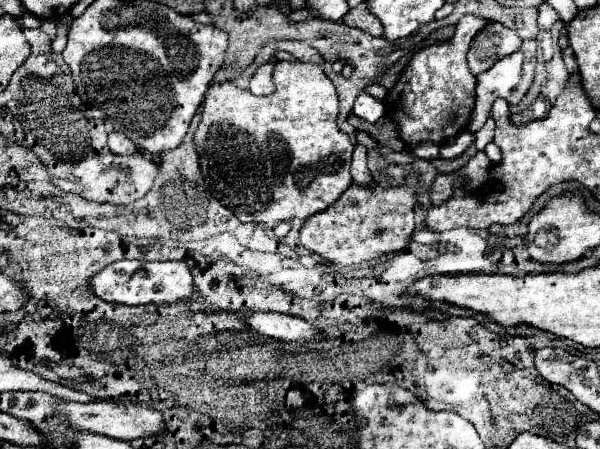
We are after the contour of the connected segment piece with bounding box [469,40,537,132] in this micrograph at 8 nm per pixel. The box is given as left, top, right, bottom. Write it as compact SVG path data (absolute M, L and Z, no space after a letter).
M525 40L523 46L497 60L489 70L485 70L483 74L477 76L477 98L475 98L475 110L473 110L473 116L471 116L471 122L469 122L469 130L475 132L477 128L481 128L485 124L485 120L489 118L489 112L491 112L491 106L497 98L503 98L507 100L509 104L519 104L521 98L527 94L527 90L531 88L533 80L535 80L535 64L537 64L537 56L535 56L535 40Z

